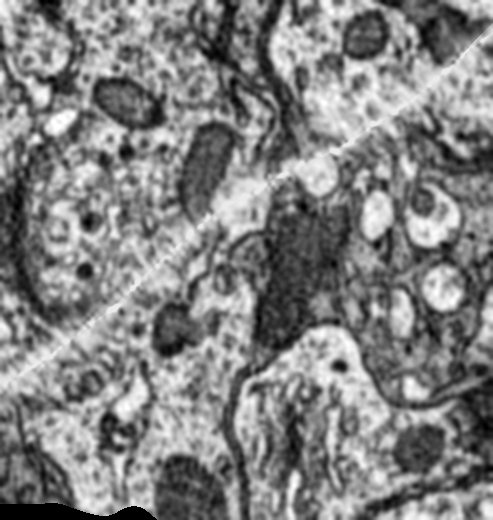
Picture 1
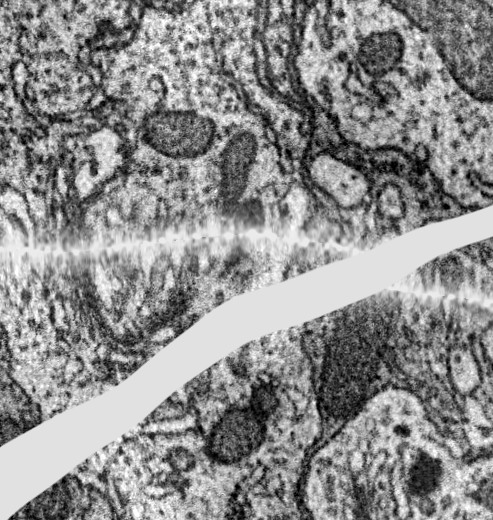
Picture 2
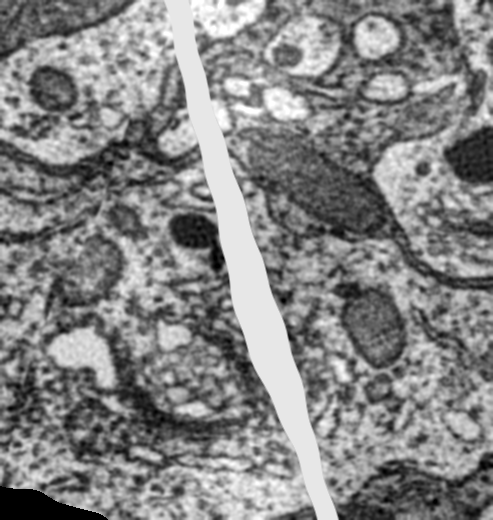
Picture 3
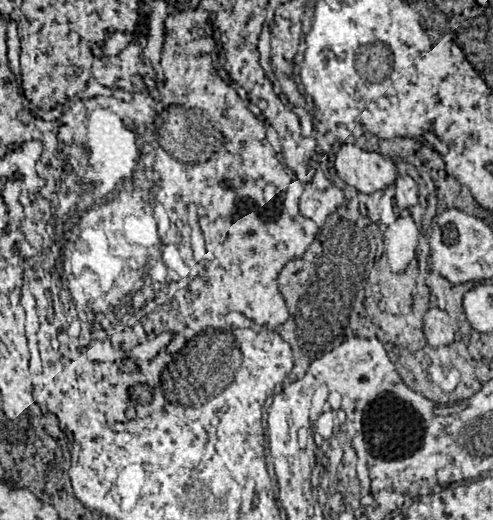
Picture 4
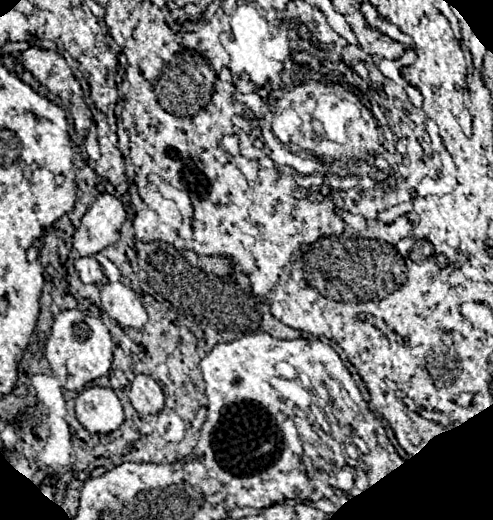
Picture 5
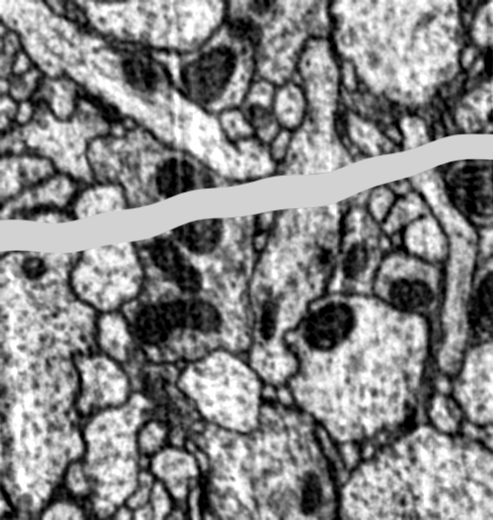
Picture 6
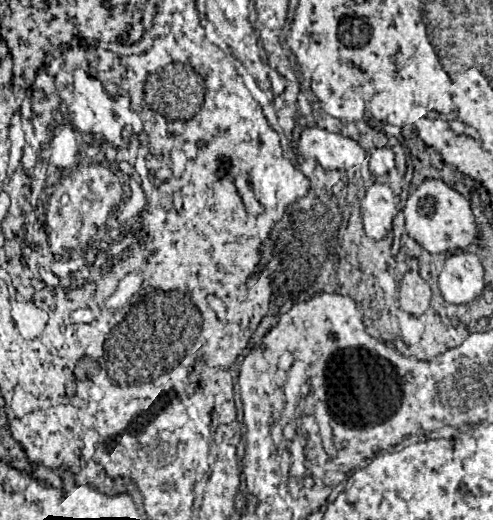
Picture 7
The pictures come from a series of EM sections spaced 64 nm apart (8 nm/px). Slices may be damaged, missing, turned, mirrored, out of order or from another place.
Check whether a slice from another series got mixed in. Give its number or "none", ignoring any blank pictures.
6

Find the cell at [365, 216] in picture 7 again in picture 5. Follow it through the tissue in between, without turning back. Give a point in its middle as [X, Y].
[120, 302]

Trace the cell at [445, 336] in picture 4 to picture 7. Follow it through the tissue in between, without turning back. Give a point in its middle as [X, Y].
[414, 292]

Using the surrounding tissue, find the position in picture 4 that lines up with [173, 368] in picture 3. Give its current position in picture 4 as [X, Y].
[111, 240]

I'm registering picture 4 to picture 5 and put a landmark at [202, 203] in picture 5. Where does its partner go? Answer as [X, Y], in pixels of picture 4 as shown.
[274, 217]

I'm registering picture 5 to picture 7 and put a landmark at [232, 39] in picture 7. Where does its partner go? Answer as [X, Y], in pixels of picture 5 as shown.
[106, 80]

